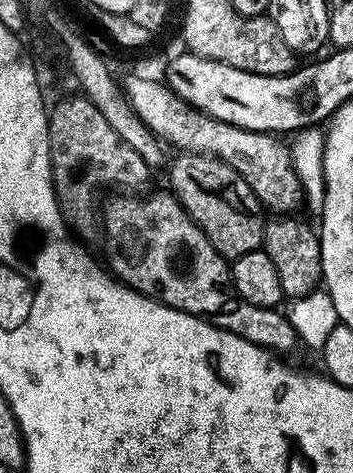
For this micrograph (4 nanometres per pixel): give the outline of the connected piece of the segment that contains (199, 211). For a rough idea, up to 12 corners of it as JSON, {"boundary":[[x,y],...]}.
{"boundary":[[181,152],[168,189],[227,260],[262,249],[247,180]]}

